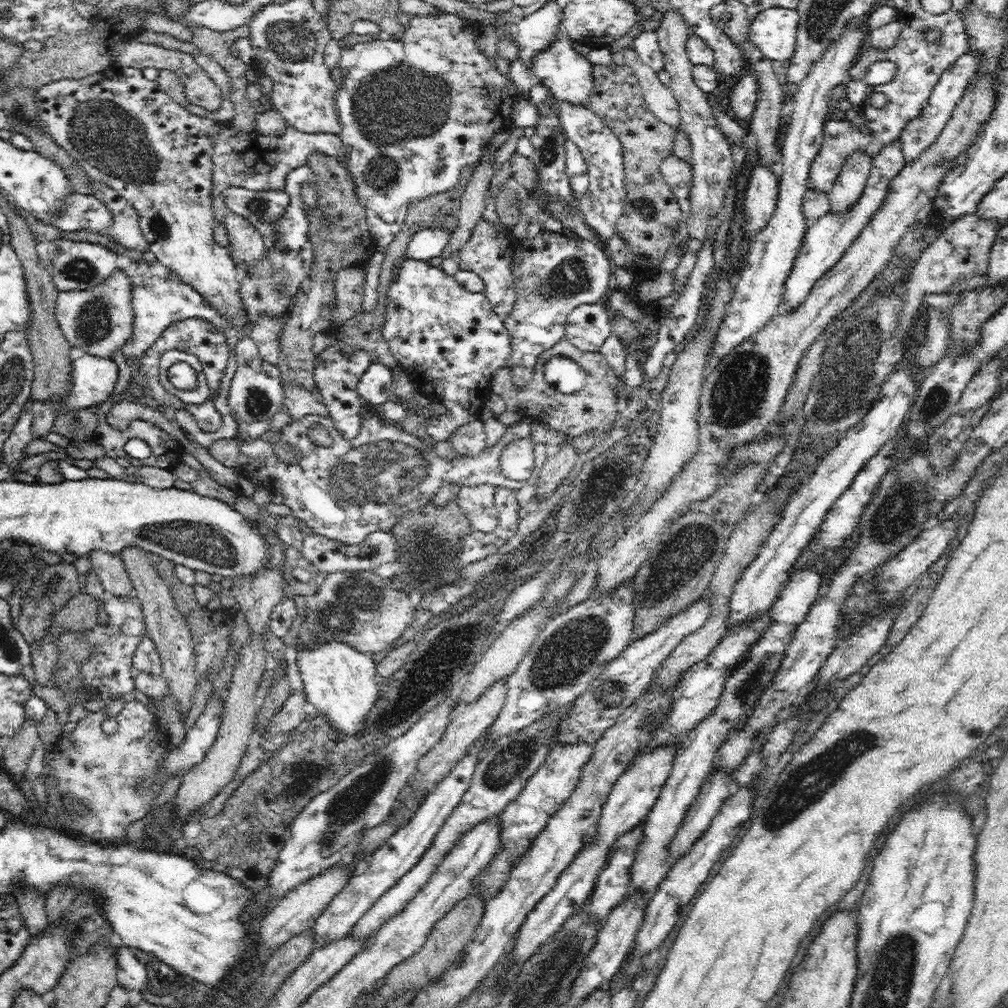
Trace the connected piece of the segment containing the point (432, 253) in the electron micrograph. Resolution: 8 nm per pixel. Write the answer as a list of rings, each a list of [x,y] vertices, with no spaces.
[[[427,228],[413,234],[409,242],[404,258],[429,261],[436,256],[442,256],[442,250],[450,242],[450,231],[441,228]]]

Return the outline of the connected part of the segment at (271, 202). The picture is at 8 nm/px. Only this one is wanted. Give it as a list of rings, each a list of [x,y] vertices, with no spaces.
[[[230,186],[222,190],[224,203],[234,213],[248,219],[255,226],[255,230],[263,236],[263,240],[270,244],[276,240],[276,225],[274,222],[280,218],[289,203],[289,196],[286,190],[248,190],[242,186]]]

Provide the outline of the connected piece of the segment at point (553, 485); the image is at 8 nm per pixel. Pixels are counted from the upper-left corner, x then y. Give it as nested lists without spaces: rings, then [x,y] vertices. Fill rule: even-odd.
[[[567,438],[559,446],[559,451],[554,456],[547,457],[543,462],[536,489],[538,501],[552,495],[562,484],[562,480],[570,474],[570,470],[575,468],[578,453],[574,447],[570,445]]]

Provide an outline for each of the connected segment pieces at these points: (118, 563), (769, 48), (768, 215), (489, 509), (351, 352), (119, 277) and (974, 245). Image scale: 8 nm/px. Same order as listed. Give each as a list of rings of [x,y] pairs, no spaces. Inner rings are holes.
[[[92,550],[88,556],[92,569],[103,584],[106,595],[128,597],[133,595],[133,584],[120,555],[104,550]]]
[[[778,6],[762,10],[750,23],[750,39],[770,61],[790,61],[795,54],[798,24],[797,10]]]
[[[760,165],[751,171],[745,190],[744,218],[746,218],[745,239],[748,242],[754,234],[762,232],[772,218],[778,198],[779,178],[769,166]]]
[[[488,484],[461,487],[456,500],[469,519],[469,526],[476,531],[493,532],[499,520],[499,513],[495,506],[497,488]]]
[[[337,341],[332,347],[321,352],[314,360],[314,378],[317,390],[322,395],[323,403],[328,409],[329,417],[335,424],[336,430],[346,439],[352,440],[360,432],[360,408],[364,404],[357,391],[358,380],[372,364],[368,353],[362,349],[356,350],[342,341]]]
[[[117,270],[102,284],[96,284],[88,290],[59,292],[56,299],[55,317],[63,335],[72,347],[81,348],[84,352],[98,358],[111,358],[112,354],[118,350],[118,346],[123,345],[131,337],[134,320],[132,299],[131,282],[128,275],[124,270]]]
[[[976,212],[960,216],[950,226],[943,228],[934,242],[920,253],[915,260],[911,278],[904,282],[906,294],[902,296],[902,310],[900,310],[898,326],[894,330],[894,339],[901,342],[906,337],[912,325],[914,313],[924,307],[925,294],[948,293],[954,283],[970,280],[974,276],[987,278],[990,251],[999,228],[999,224],[995,224],[993,220],[981,218]]]

